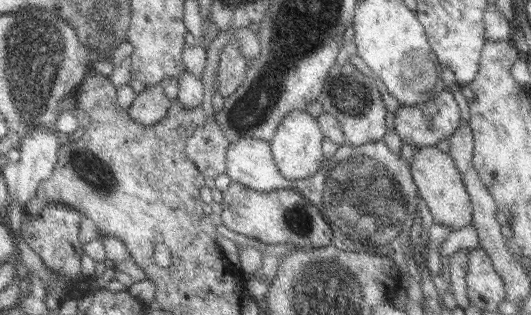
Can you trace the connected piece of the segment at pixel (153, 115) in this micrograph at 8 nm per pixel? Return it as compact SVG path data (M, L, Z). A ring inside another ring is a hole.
M162 85L149 86L136 96L134 104L128 111L139 124L153 126L167 116L171 104Z

